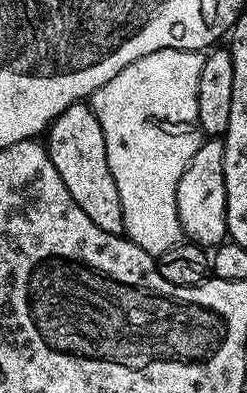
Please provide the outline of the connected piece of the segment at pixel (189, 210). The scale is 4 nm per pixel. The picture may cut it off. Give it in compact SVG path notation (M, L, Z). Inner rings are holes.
M205 138L190 165L186 165L186 173L178 181L178 221L184 230L184 239L205 249L215 249L228 239L223 138Z

